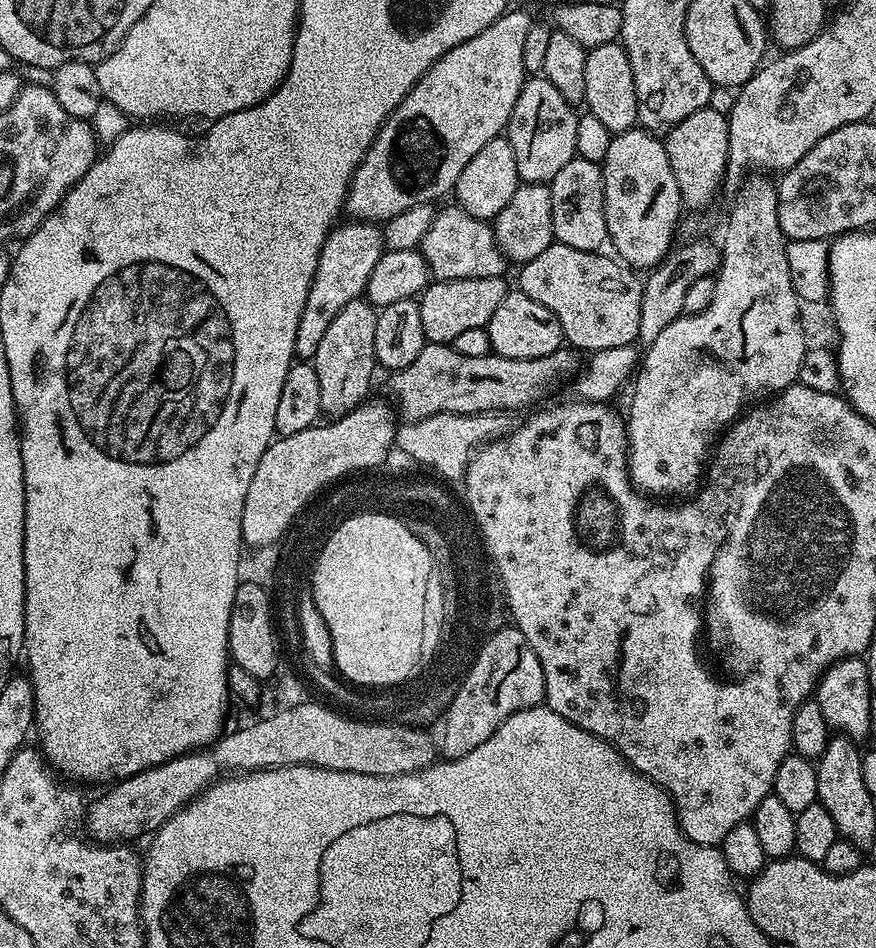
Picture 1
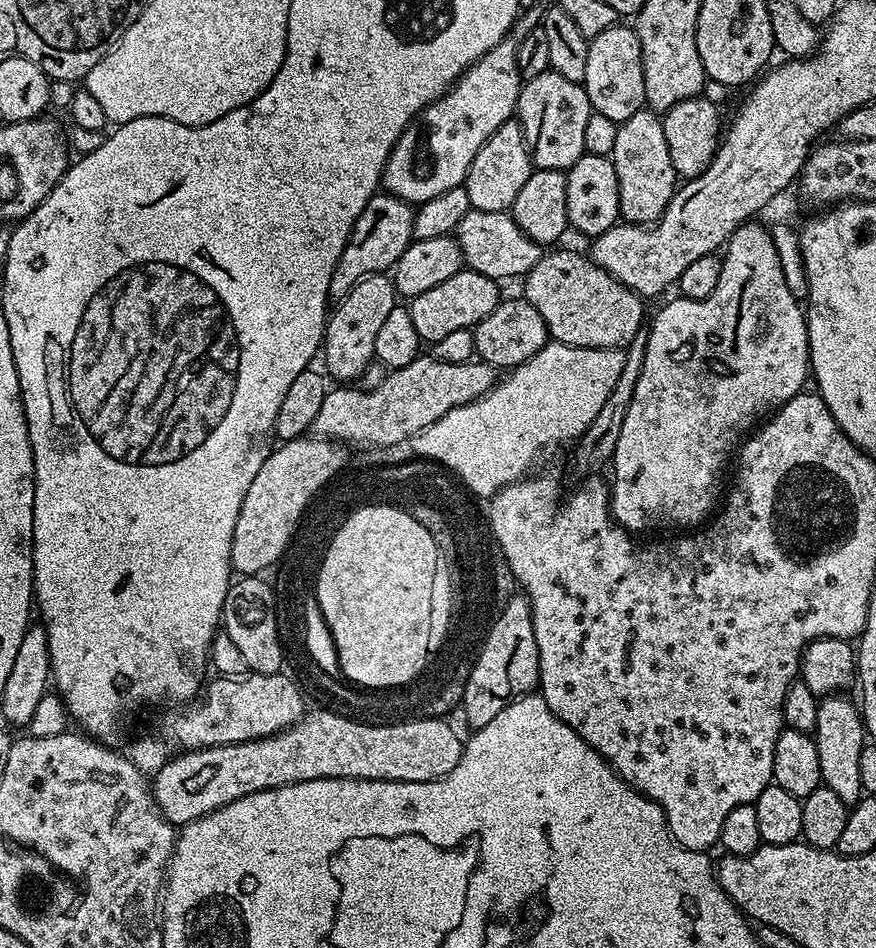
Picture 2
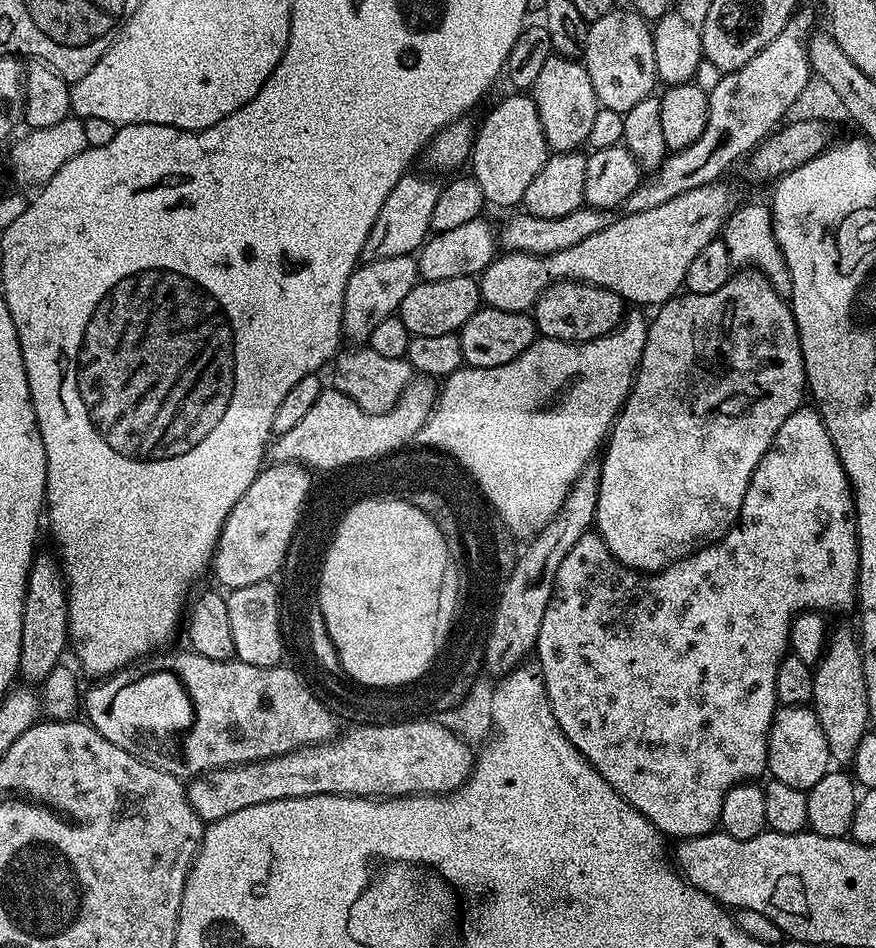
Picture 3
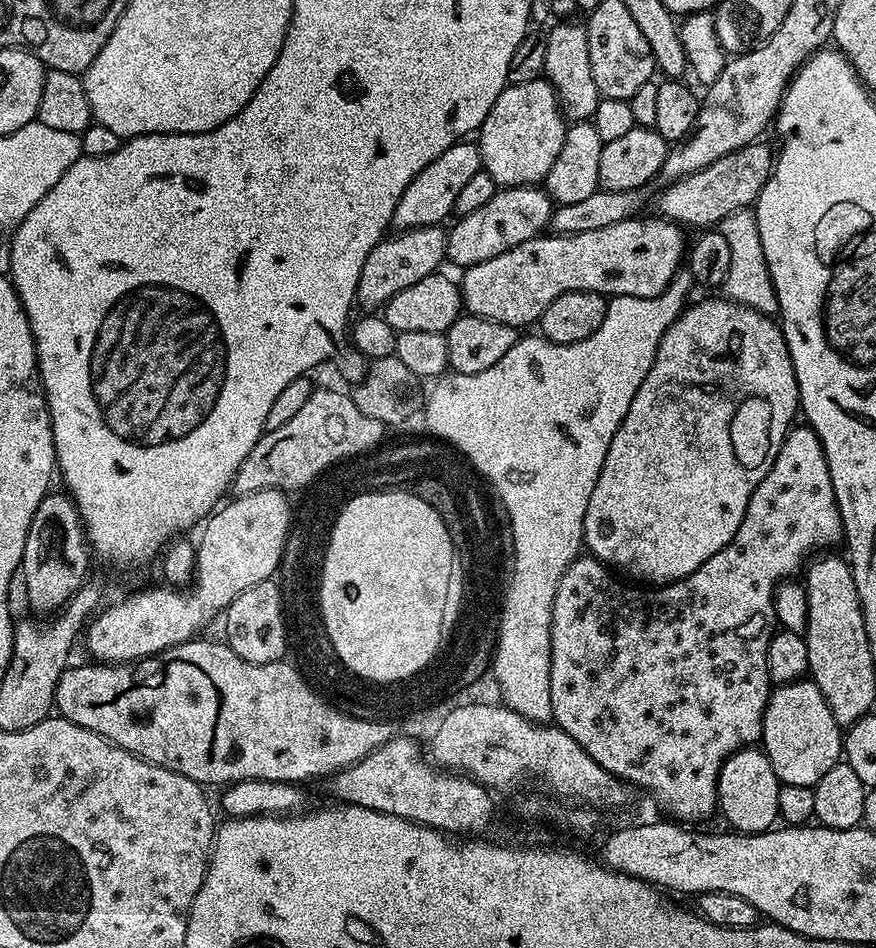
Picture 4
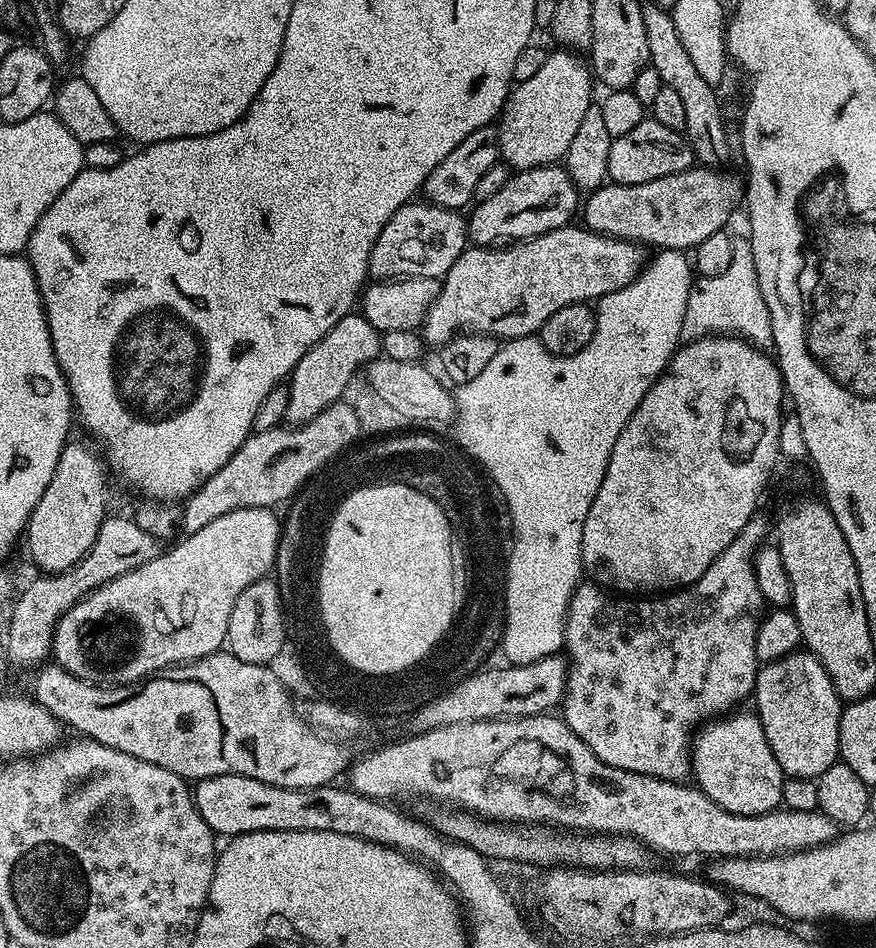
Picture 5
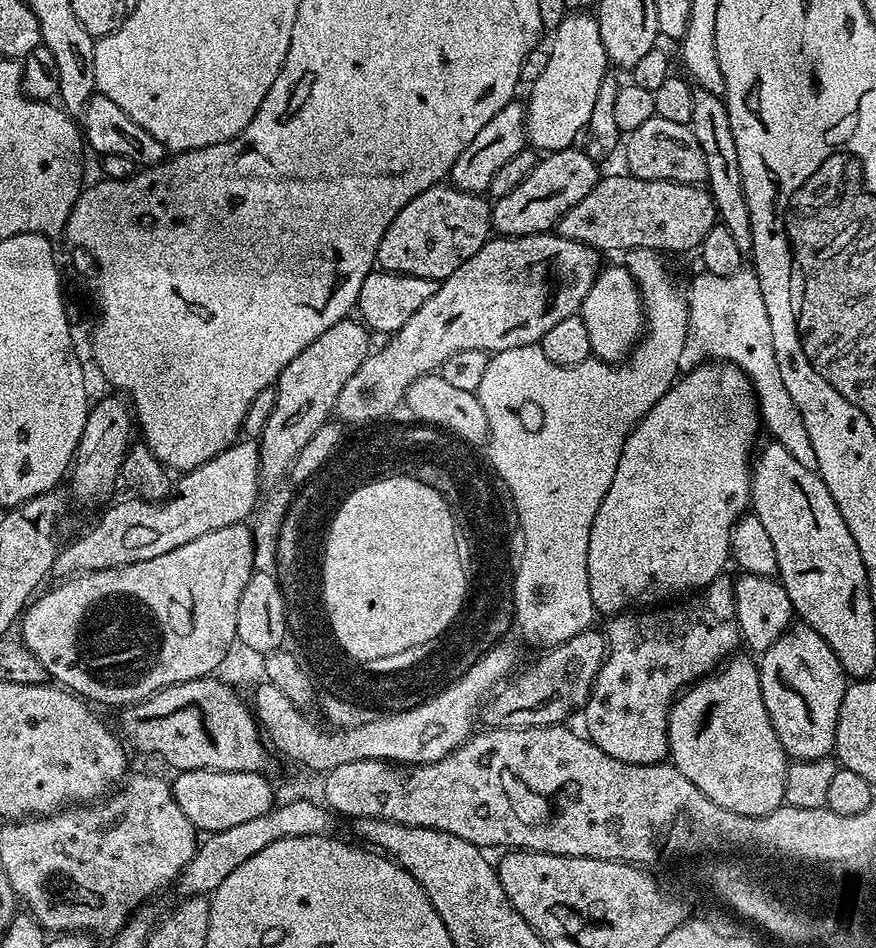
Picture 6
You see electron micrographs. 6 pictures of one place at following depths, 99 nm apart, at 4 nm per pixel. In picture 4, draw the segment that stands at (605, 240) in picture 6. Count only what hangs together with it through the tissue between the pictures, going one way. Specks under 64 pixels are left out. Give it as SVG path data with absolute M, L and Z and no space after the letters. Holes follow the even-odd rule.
M764 143L742 146L726 154L726 158L718 158L718 162L710 162L710 166L667 185L660 196L659 215L689 229L708 230L735 211L751 209L774 167L774 148Z

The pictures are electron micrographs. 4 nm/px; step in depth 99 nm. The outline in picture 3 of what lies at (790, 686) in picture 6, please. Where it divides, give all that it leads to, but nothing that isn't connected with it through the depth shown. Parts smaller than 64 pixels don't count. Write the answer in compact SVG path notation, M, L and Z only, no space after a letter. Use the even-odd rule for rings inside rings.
M810 706L777 707L776 716L772 719L772 729L768 735L768 767L767 775L778 782L786 782L786 786L794 786L807 792L830 771L830 757L826 746L826 734L822 734L822 726L818 722L815 710Z

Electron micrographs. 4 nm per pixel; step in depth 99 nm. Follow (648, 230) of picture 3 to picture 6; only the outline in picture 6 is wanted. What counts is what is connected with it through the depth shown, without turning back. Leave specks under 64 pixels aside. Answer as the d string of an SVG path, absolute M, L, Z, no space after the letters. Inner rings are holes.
M555 231L539 232L536 236L497 235L495 238L489 238L478 250L478 254L474 254L474 258L466 258L466 262L462 262L462 266L458 266L458 270L454 270L454 274L450 274L450 278L437 283L436 292L410 317L410 322L406 322L406 326L402 326L402 330L389 335L388 345L385 348L373 351L362 362L362 366L358 366L358 370L354 370L354 374L348 379L346 386L342 386L342 394L338 394L338 402L334 409L335 415L337 417L340 415L346 423L352 424L348 426L364 426L369 422L383 421L385 418L391 417L388 415L396 407L401 407L404 404L406 390L417 378L435 373L440 364L446 362L446 358L450 358L450 354L458 354L458 350L482 350L489 354L495 354L502 350L514 350L514 346L539 344L542 334L546 334L546 330L552 329L557 322L562 322L562 318L570 318L579 313L586 294L590 294L590 286L594 286L596 275L600 273L602 267L600 258L602 258L601 253L595 248L580 241L559 236Z

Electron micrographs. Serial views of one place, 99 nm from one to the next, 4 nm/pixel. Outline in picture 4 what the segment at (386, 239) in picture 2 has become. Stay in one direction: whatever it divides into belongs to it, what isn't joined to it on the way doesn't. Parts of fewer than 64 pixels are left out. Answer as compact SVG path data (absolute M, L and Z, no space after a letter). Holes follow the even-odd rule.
M461 142L450 146L450 150L434 158L434 162L430 162L430 166L422 169L418 178L414 178L410 186L406 186L394 210L391 222L393 229L434 228L443 225L445 223L443 220L455 213L458 194L465 189L466 182L470 182L470 178L474 178L474 174L482 170L479 147L475 143L468 143L472 142Z

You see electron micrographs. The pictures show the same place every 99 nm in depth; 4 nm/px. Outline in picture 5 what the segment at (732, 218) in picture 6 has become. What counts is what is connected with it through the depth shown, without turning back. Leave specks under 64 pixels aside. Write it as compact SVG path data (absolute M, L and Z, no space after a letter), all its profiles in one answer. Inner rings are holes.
M644 4L644 21L646 22L646 46L648 62L651 68L658 70L658 78L662 78L665 88L675 90L682 98L686 109L686 122L683 131L692 147L692 155L701 165L720 168L732 156L732 144L728 141L728 128L724 125L724 112L720 109L720 100L716 97L717 89L698 74L690 54L682 46L678 38L678 29L674 27L671 11Z

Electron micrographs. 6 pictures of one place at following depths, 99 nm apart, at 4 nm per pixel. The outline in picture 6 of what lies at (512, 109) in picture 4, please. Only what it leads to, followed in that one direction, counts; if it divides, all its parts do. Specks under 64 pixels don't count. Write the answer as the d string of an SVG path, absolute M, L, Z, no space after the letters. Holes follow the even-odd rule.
M584 10L569 11L555 28L554 36L556 40L551 41L550 62L527 89L528 100L524 110L527 143L544 154L573 147L579 136L581 139L590 122L594 101L598 99L598 86L602 86L610 71L595 15Z

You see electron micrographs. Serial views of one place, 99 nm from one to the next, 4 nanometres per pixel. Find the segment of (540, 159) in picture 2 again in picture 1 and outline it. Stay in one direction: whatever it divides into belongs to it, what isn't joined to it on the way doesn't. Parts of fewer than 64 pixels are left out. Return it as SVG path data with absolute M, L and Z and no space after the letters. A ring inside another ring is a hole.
M536 74L525 79L522 90L518 94L518 102L514 102L514 110L508 119L506 135L514 150L514 160L518 162L518 174L525 184L548 184L566 162L577 159L576 143L578 142L578 122L580 116L577 109L558 92L543 75Z

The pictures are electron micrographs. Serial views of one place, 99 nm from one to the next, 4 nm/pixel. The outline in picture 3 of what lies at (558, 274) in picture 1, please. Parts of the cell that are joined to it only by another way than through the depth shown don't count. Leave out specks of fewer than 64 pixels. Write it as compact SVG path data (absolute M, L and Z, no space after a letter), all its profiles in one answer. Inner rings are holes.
M557 280L551 284L536 300L534 319L536 331L541 337L550 340L567 340L579 342L582 340L597 340L608 336L618 328L626 315L626 301L618 294L614 294L605 288L599 288L597 284L584 284L580 280Z

